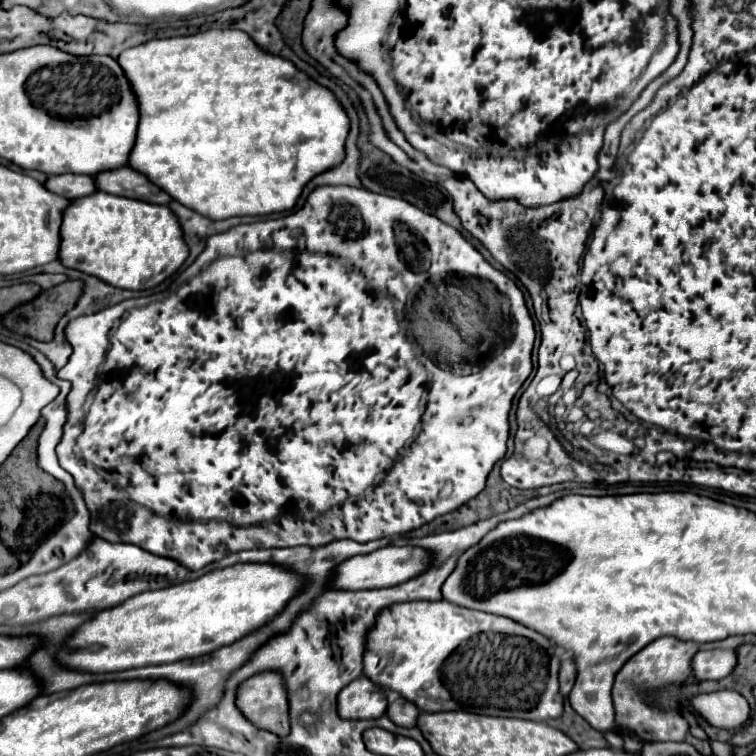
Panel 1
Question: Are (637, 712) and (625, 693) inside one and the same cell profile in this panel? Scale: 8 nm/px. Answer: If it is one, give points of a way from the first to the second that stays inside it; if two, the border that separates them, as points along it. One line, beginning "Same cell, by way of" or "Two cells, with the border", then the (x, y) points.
Same cell, by way of (629, 704)

